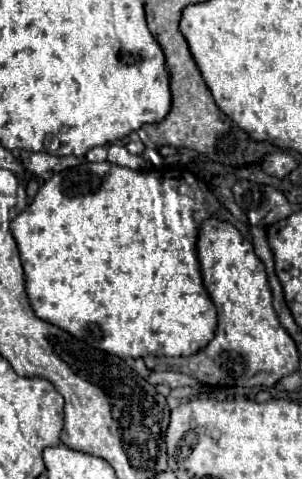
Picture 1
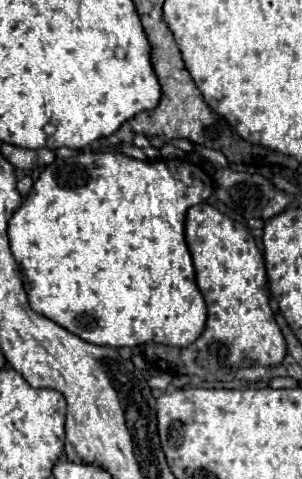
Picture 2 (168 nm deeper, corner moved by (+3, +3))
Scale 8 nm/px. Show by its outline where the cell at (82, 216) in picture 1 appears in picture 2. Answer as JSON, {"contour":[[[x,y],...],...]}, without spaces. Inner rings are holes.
{"contour":[[[80,150],[72,158],[58,158],[50,166],[44,168],[40,178],[34,182],[28,198],[22,202],[22,206],[14,212],[14,216],[8,220],[8,238],[10,238],[10,248],[14,254],[14,260],[18,262],[24,280],[26,280],[26,294],[30,306],[50,318],[52,322],[60,324],[68,332],[80,336],[82,340],[98,346],[110,346],[110,348],[136,348],[146,342],[156,342],[156,344],[168,344],[168,346],[190,346],[204,330],[206,326],[206,302],[196,286],[196,276],[194,276],[194,266],[190,258],[190,250],[186,246],[184,238],[184,222],[186,222],[186,212],[190,206],[202,204],[210,198],[214,192],[212,180],[194,164],[188,160],[158,160],[158,162],[142,162],[134,160],[128,156],[122,156],[118,152],[92,152],[92,150]]]}

